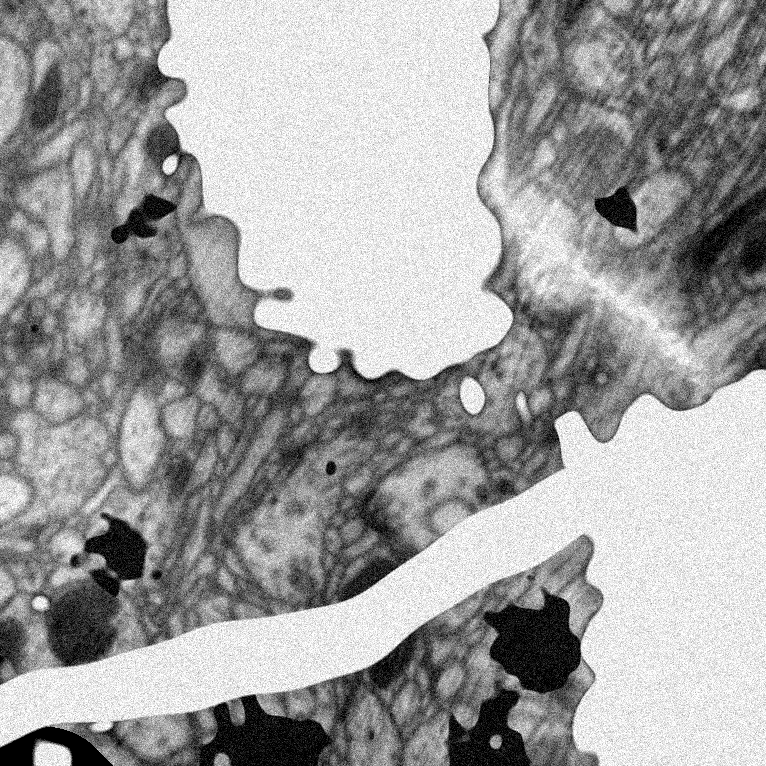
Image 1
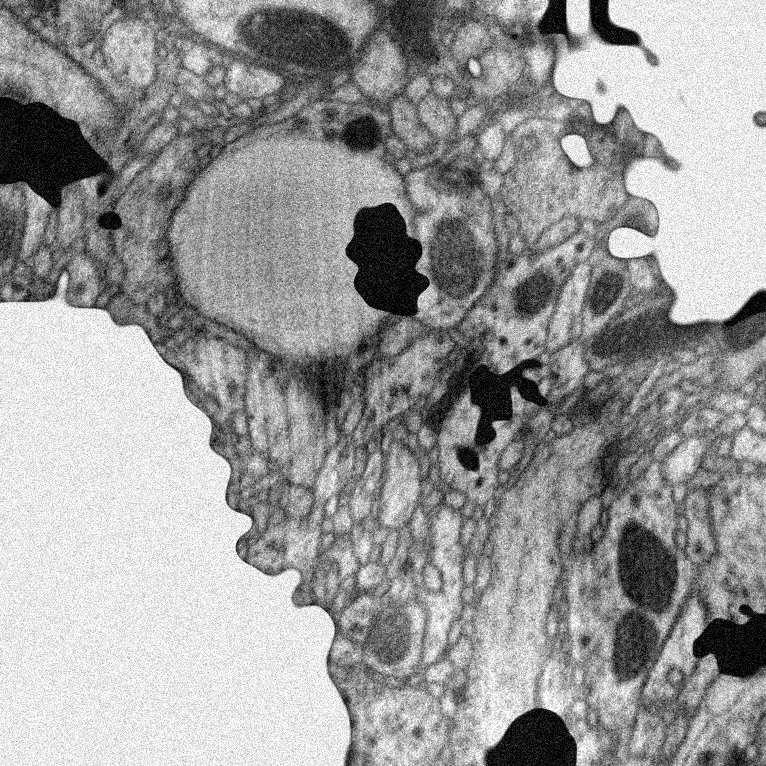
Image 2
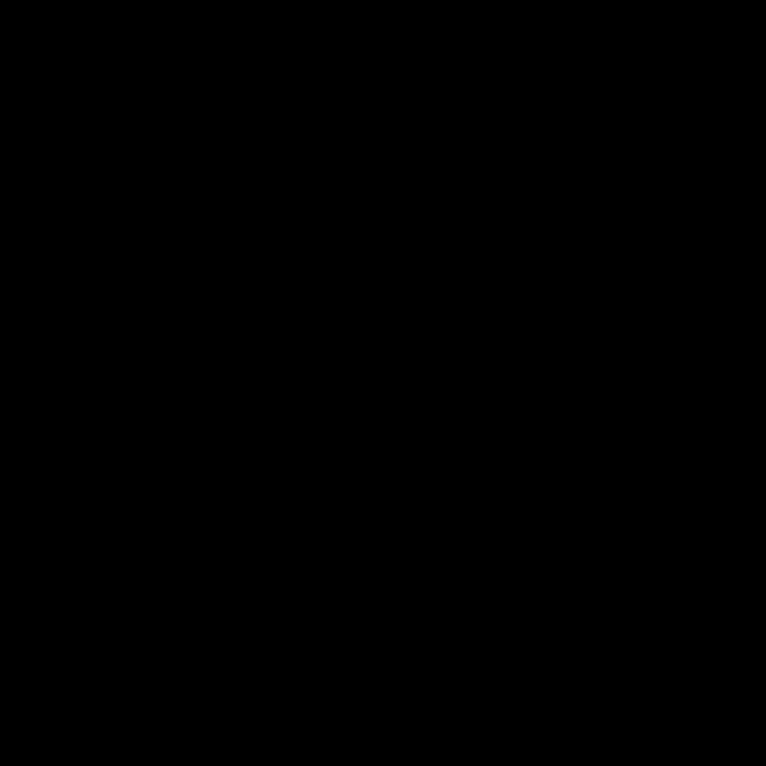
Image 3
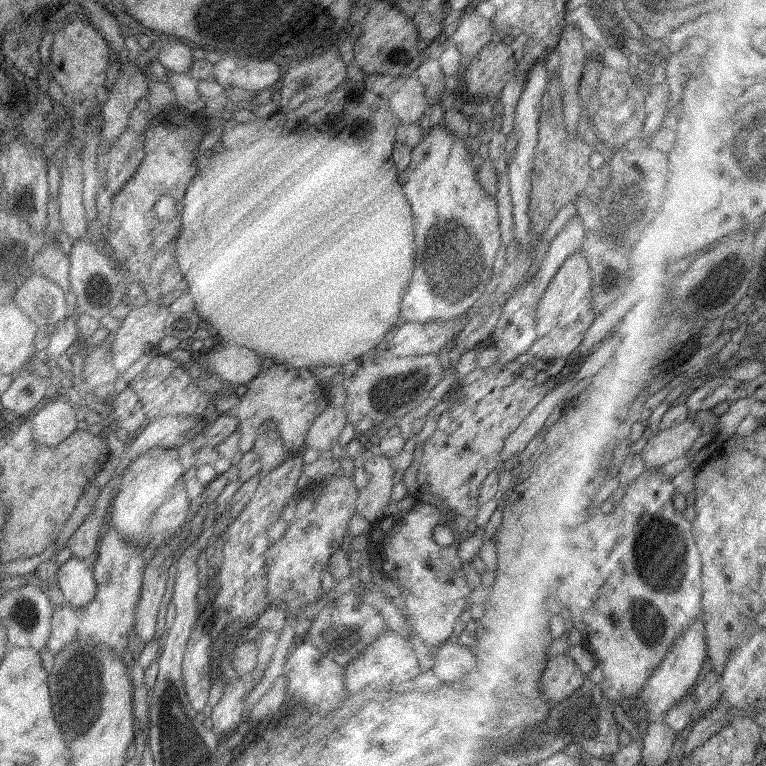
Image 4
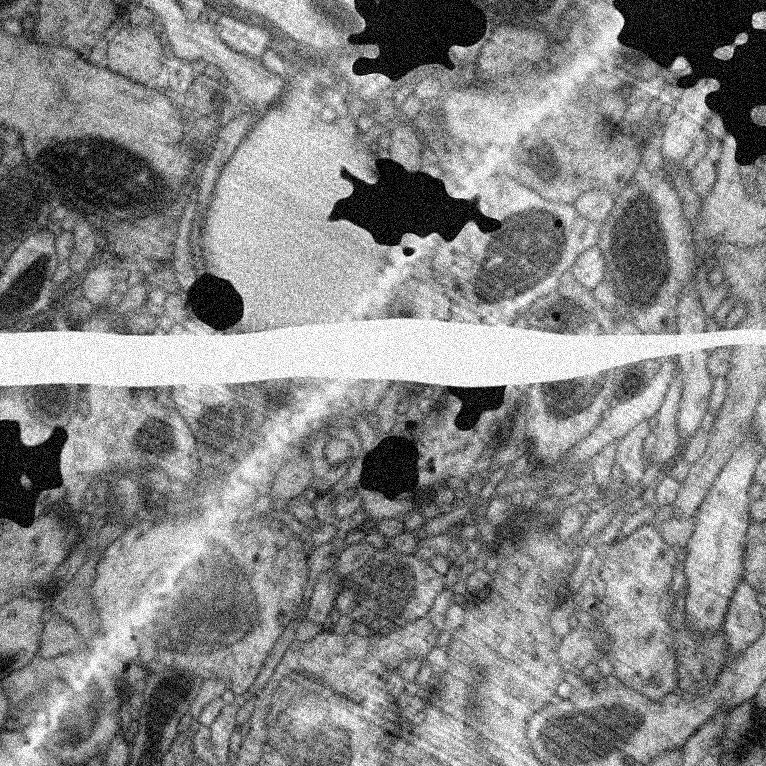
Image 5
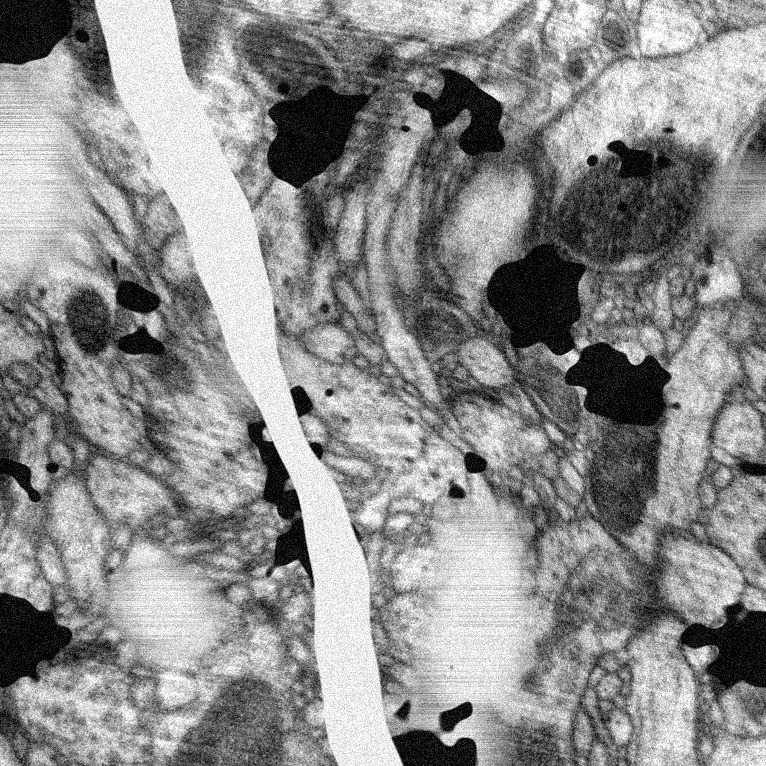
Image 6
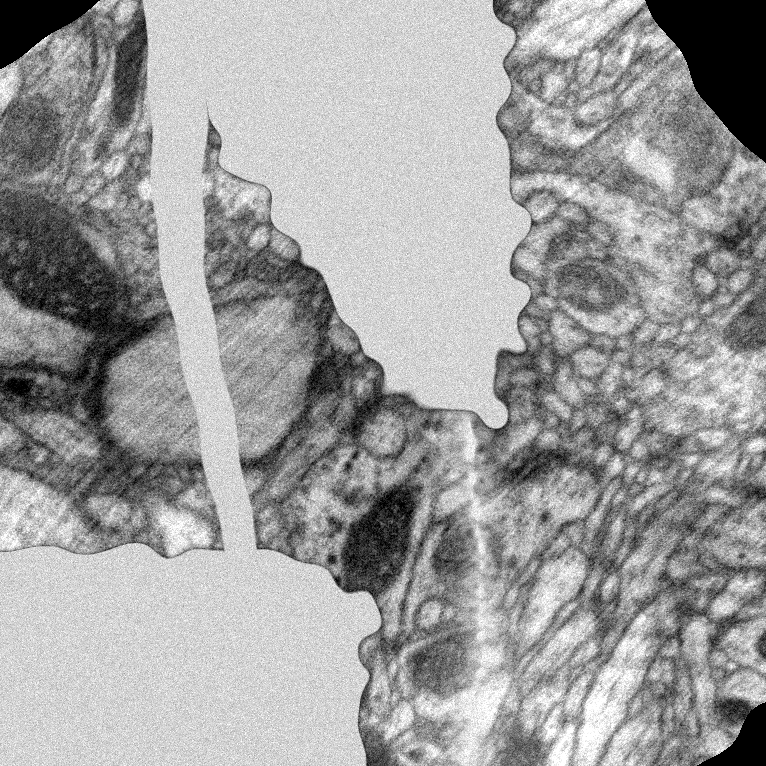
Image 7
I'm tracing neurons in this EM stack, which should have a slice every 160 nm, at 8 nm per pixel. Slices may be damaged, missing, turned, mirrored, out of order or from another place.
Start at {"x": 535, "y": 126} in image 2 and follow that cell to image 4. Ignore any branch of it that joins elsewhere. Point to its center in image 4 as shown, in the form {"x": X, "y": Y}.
{"x": 561, "y": 169}

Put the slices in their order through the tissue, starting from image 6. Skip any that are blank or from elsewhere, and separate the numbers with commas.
6, 7, 5, 2, 4, 1

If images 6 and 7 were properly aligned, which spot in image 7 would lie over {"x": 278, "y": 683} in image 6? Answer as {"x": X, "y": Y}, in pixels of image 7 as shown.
{"x": 736, "y": 305}

